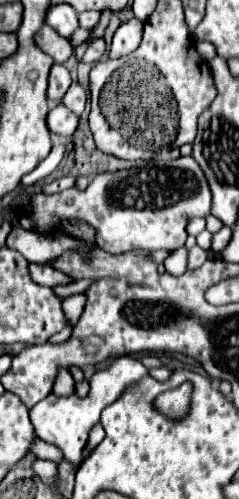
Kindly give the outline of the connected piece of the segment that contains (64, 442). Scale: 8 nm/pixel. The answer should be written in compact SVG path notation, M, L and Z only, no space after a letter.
M124 355L120 359L114 359L106 369L96 371L90 377L90 385L92 387L90 387L90 393L86 397L78 397L78 395L68 395L68 397L48 395L46 399L42 399L40 403L36 403L30 409L30 421L34 425L36 437L46 441L46 443L52 443L54 447L58 447L68 463L80 465L82 449L87 444L90 430L98 423L98 417L100 417L102 409L106 405L114 403L130 383L136 383L144 375L148 375L148 369L136 357Z

